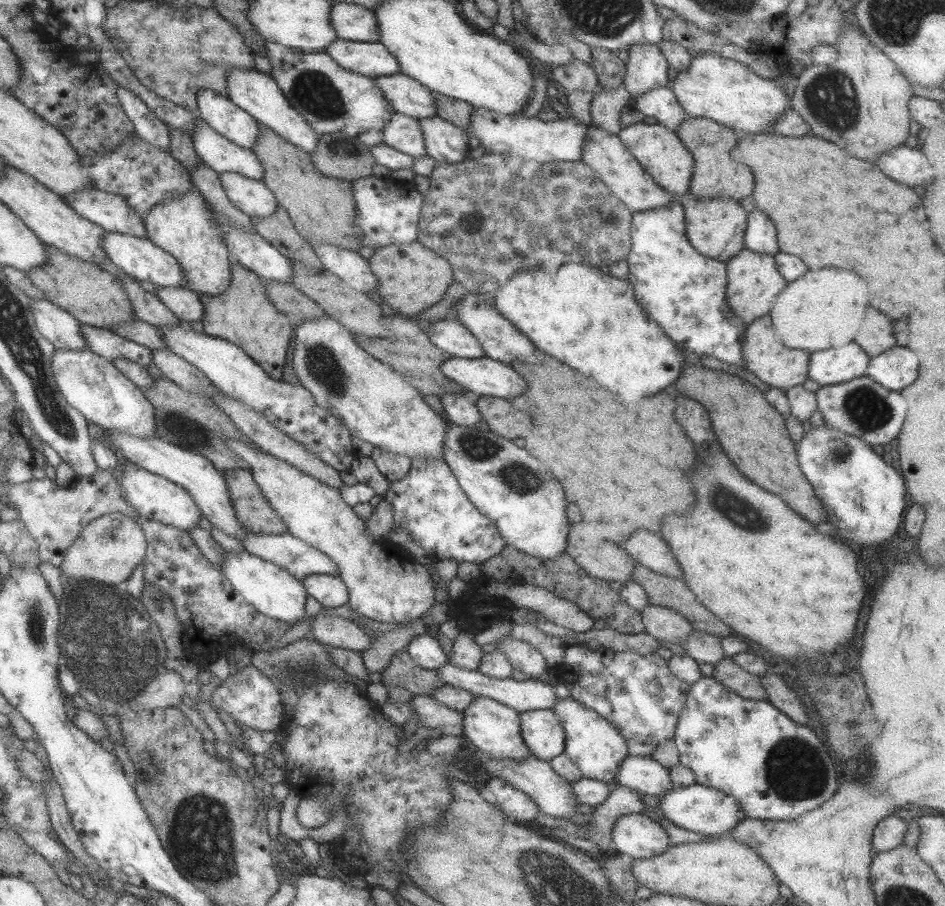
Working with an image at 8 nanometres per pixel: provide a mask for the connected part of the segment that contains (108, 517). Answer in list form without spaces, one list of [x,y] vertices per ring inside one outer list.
[[[110,512],[85,524],[73,540],[59,564],[60,575],[77,581],[96,581],[121,588],[133,570],[145,556],[147,542],[143,537],[139,520],[129,519],[126,514]]]

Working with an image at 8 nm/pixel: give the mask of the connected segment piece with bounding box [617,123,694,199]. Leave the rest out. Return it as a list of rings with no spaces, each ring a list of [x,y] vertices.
[[[659,123],[634,124],[627,126],[617,135],[619,142],[622,142],[623,146],[635,157],[643,171],[648,173],[665,192],[678,199],[687,194],[693,174],[694,160],[674,131],[667,130]]]

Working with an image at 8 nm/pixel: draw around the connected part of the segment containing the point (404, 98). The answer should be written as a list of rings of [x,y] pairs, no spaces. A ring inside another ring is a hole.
[[[399,73],[375,77],[374,80],[393,111],[416,119],[437,116],[432,91],[413,78]]]

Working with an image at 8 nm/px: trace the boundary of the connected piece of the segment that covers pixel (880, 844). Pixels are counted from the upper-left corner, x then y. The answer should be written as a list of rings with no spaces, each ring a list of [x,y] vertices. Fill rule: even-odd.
[[[898,814],[883,817],[871,834],[872,850],[887,852],[901,845],[906,830],[906,822]]]

